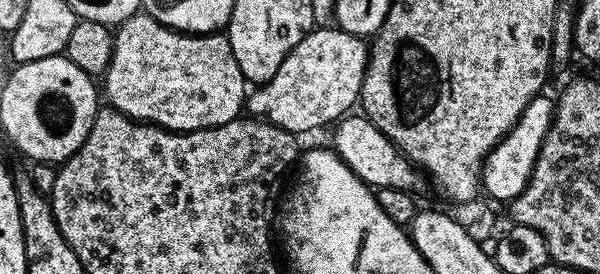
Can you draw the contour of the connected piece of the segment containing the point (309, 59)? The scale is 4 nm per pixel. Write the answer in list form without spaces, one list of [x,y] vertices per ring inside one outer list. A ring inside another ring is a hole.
[[[339,27],[313,28],[302,43],[282,59],[282,67],[274,71],[274,79],[247,94],[247,112],[253,118],[268,121],[297,135],[339,122],[351,110],[348,108],[357,104],[368,66],[369,48],[365,38],[356,37]]]

